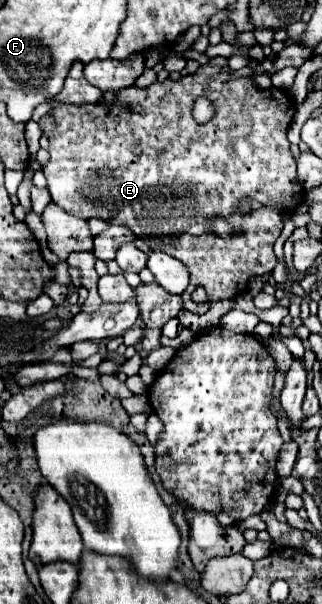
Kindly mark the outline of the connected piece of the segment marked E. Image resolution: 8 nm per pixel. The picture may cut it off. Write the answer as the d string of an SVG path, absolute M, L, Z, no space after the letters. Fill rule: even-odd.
M206 64L206 66L200 66L194 74L182 76L178 82L172 82L172 80L168 78L168 80L164 80L164 82L154 82L152 86L148 86L148 88L144 88L144 90L142 90L142 88L136 88L136 86L130 86L130 88L126 88L126 90L120 90L120 92L118 92L118 102L116 102L112 108L108 108L108 106L104 106L104 104L86 104L86 106L60 104L60 106L56 106L54 110L50 110L50 112L40 120L40 122L42 122L42 130L44 130L44 132L48 134L48 138L50 138L50 146L48 146L50 160L44 164L42 172L44 172L46 180L48 180L48 192L50 192L50 196L52 196L52 202L58 204L60 208L64 208L66 212L70 212L70 214L74 214L74 216L84 216L86 220L90 220L90 218L106 218L106 220L110 220L110 222L114 222L114 224L128 224L136 236L140 236L140 238L146 238L146 236L148 236L148 238L146 238L146 244L148 244L152 250L160 250L160 252L164 252L164 254L170 254L170 256L178 258L178 260L188 268L188 272L190 272L190 284L188 284L188 288L182 292L184 310L190 310L190 312L196 312L196 314L204 314L204 312L210 310L210 304L212 304L212 302L222 300L222 298L232 298L232 296L244 292L246 286L248 286L248 280L250 280L252 276L270 274L270 272L274 270L276 256L274 256L272 246L274 246L276 238L278 238L280 232L282 232L282 216L280 216L278 210L266 208L266 202L278 200L278 202L282 204L280 208L290 212L296 204L300 204L302 192L304 192L304 188L300 186L300 182L298 182L298 178L296 178L296 162L294 162L294 158L292 158L290 144L288 144L288 140L286 140L286 130L288 130L290 122L292 122L292 116L294 116L294 106L290 106L290 100L288 100L286 94L276 94L274 90L258 90L248 78L230 80L226 72L222 72L222 70L218 70L218 68L210 66L210 64ZM198 96L206 96L206 98L216 106L216 114L214 114L214 118L212 118L208 124L198 124L198 122L194 120L194 116L192 116L194 100L196 100ZM242 112L246 114L246 122L240 120ZM134 146L140 146L142 152L140 152L140 154L134 154L134 152L132 152ZM86 190L92 192L92 194L98 192L100 198L98 198L98 200L92 200L92 198L86 194ZM246 200L262 202L262 208L252 210L252 212L240 212L236 206L238 206L240 202L246 202ZM208 212L216 212L216 214L228 216L228 220L232 220L232 224L244 228L242 236L232 238L232 240L222 240L220 236L208 234L208 232L202 228L202 218L208 216ZM138 222L156 222L156 228L138 228ZM198 284L204 286L204 290L206 290L206 294L208 294L208 302L196 304L196 302L192 300L192 292L196 290Z

